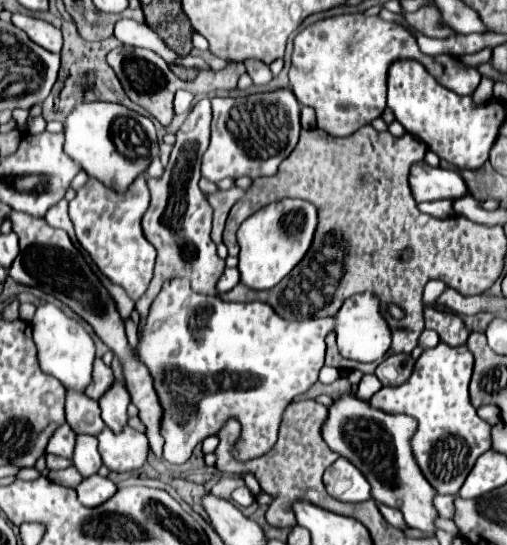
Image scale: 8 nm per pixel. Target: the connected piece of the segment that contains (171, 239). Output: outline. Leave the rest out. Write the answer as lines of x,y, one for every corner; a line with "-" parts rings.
210,98
196,100
194,108
190,110
188,118
176,132
176,144
170,154
170,162
164,170
164,176
160,180
150,178
148,190
150,190
150,206
146,214
142,216
142,232
146,240
156,248
156,266
154,266
154,278
150,280
148,290
142,294
142,298
136,302
136,310
144,318
148,314
150,302
160,292
162,284
168,278
188,278
194,292
218,296
216,284
222,276
226,264
216,254
216,244
210,238
212,230
212,208
198,188
200,180
200,160
206,152
208,138
210,138

